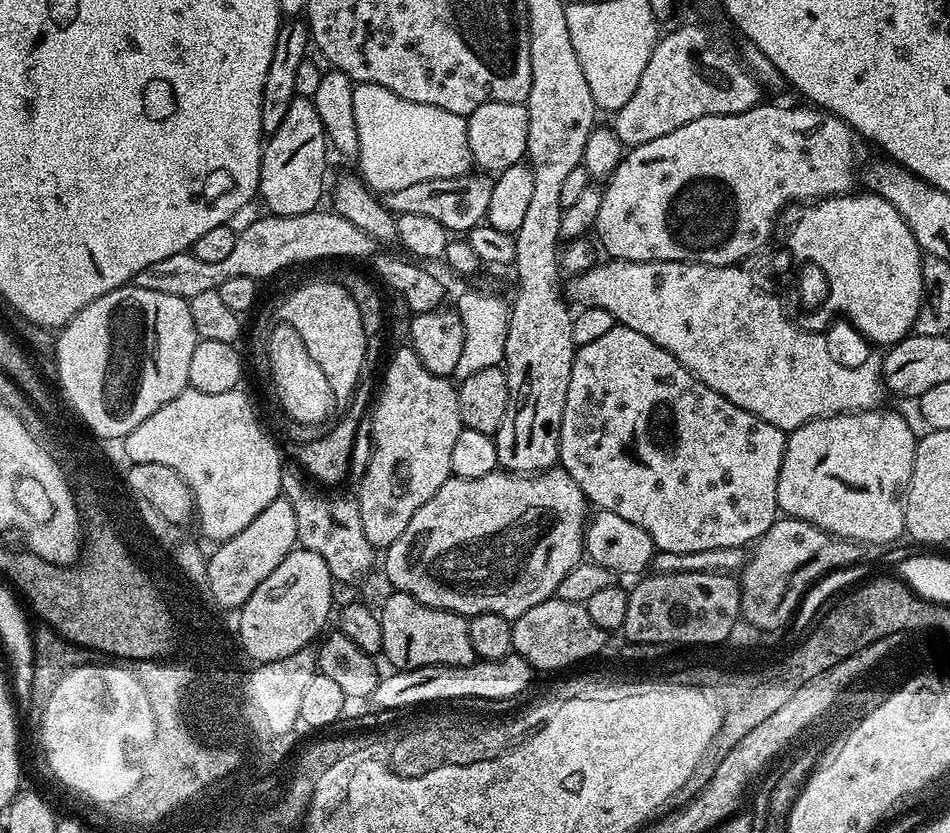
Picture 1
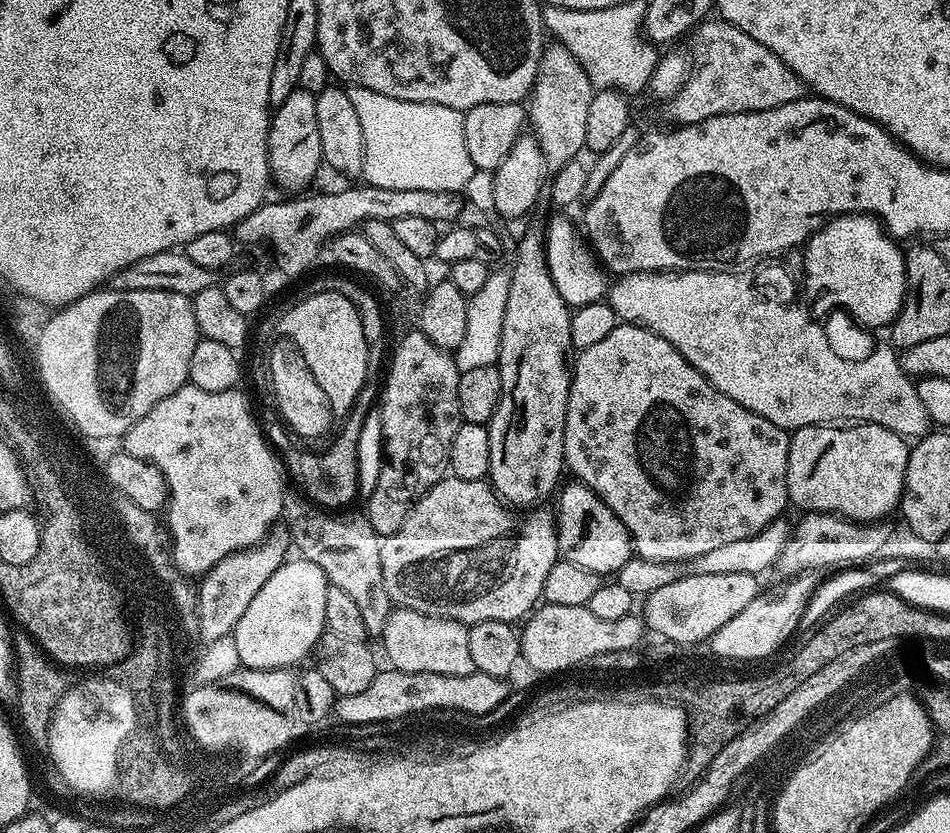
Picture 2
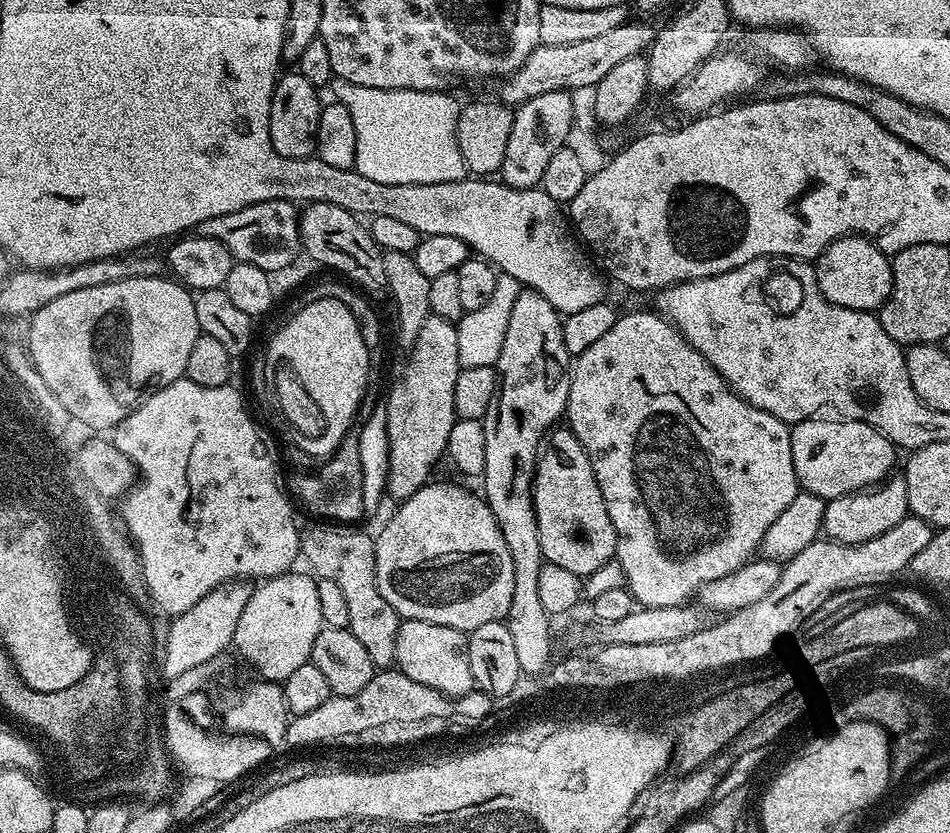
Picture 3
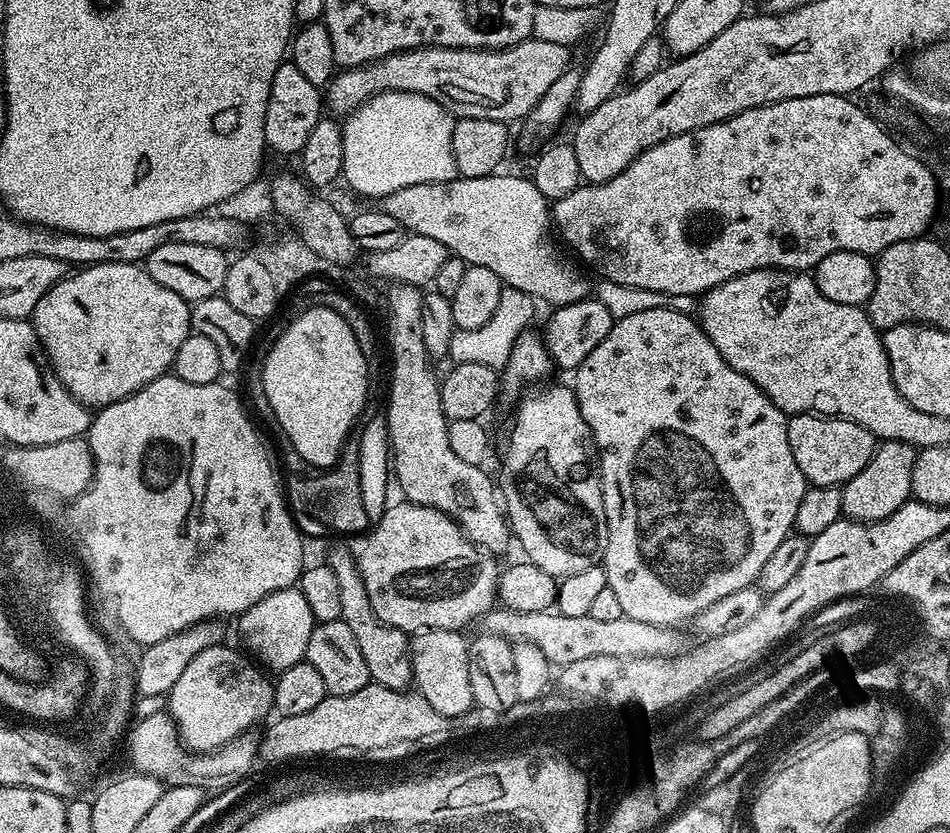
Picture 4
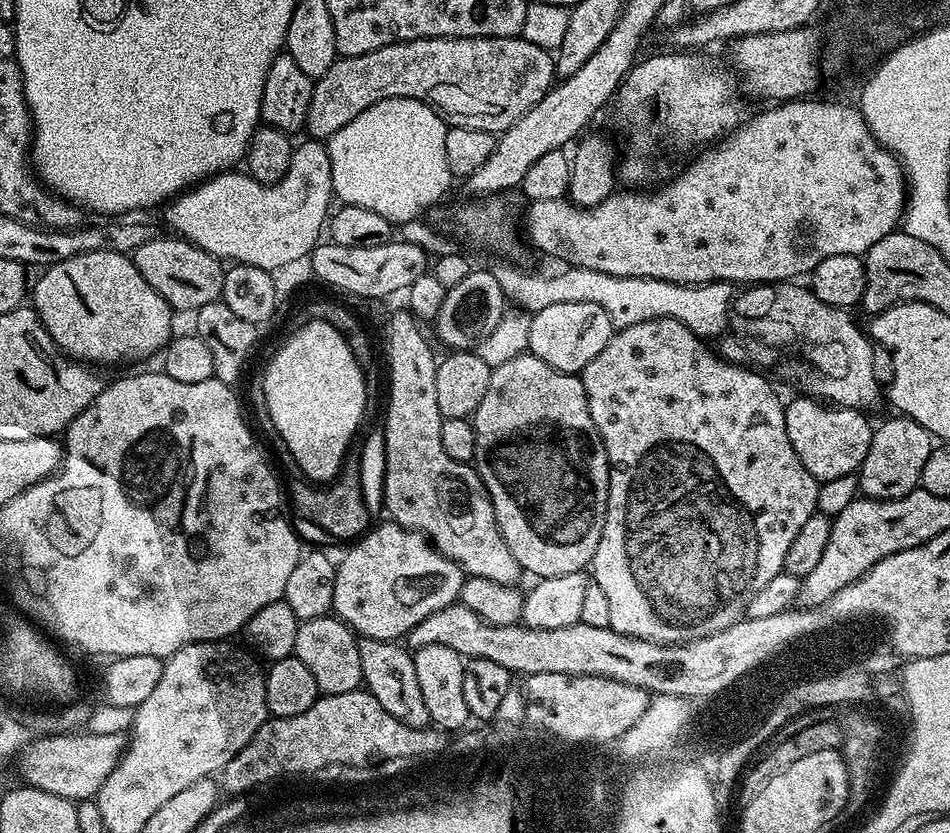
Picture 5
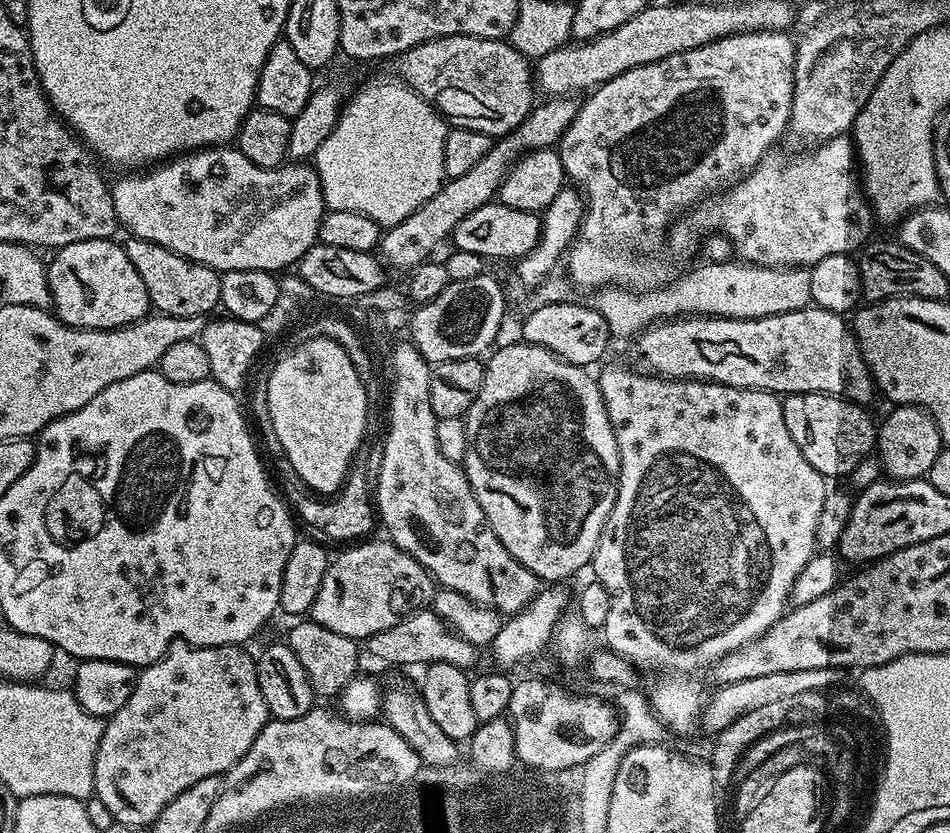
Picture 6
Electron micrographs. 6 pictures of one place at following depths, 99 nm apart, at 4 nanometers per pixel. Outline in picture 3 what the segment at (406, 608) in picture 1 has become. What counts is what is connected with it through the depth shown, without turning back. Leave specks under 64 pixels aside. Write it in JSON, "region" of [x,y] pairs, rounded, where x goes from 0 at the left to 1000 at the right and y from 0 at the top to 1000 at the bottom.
{"region":[[[425,744],[417,767],[417,797],[419,806],[444,824],[453,824],[467,836],[489,836],[501,826],[499,808],[495,806],[495,780],[489,760],[474,752],[461,752],[457,747]]]}

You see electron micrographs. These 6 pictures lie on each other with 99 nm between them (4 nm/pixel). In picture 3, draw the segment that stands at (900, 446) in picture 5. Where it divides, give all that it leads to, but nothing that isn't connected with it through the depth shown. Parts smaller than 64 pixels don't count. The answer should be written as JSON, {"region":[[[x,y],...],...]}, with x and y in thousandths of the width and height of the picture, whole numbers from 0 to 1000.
{"region":[[[939,569],[925,583],[871,601],[867,606],[865,639],[873,648],[881,648],[887,653],[906,653],[916,651],[916,646],[924,646],[924,641],[933,641],[933,636],[945,631],[945,627],[957,618],[954,579],[951,570]]]}

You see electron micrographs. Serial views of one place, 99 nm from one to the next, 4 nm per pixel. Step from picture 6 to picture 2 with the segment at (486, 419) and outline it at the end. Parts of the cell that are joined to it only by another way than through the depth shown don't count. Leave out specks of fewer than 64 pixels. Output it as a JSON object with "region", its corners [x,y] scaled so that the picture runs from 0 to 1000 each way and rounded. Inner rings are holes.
{"region":[[[609,579],[595,580],[588,587],[589,601],[583,609],[585,622],[585,645],[589,657],[589,667],[604,675],[604,679],[613,679],[617,684],[625,684],[633,694],[640,694],[643,689],[652,689],[655,679],[664,672],[667,666],[665,643],[655,631],[655,627],[621,588]],[[595,585],[595,586],[594,586]],[[594,586],[594,587],[593,587]]]}

